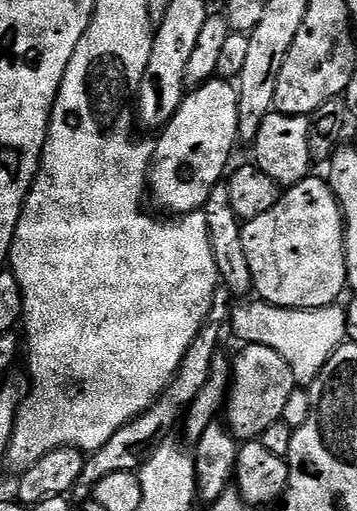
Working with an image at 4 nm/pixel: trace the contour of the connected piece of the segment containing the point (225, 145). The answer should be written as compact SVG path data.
M215 77L204 85L193 88L183 98L180 109L176 109L172 121L161 128L159 135L162 136L154 143L154 160L150 163L148 189L152 199L154 195L155 201L166 210L163 212L177 217L201 211L208 201L208 193L212 193L216 184L223 182L231 166L230 154L234 151L234 145L239 142L237 101L237 86L233 82Z

